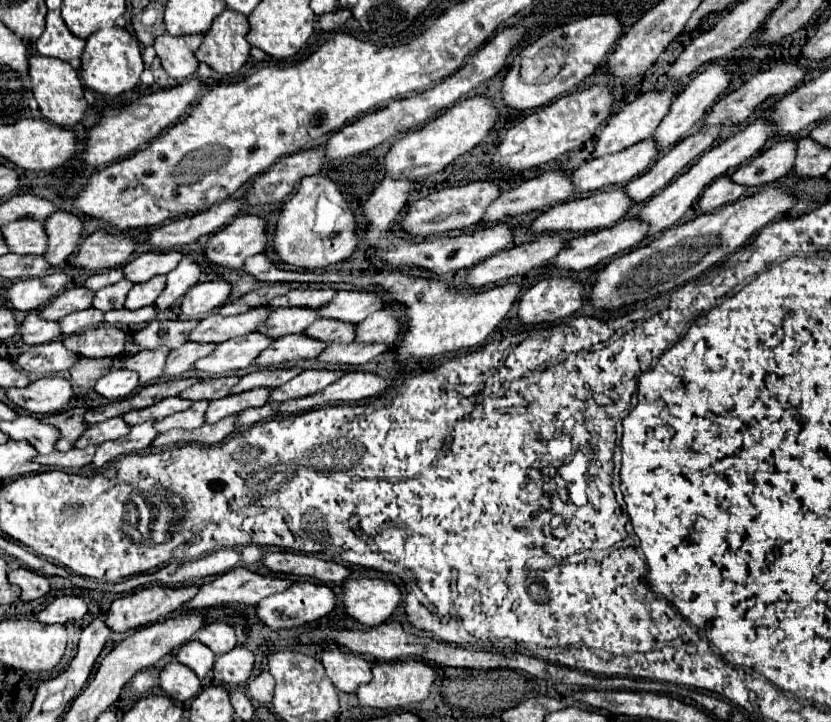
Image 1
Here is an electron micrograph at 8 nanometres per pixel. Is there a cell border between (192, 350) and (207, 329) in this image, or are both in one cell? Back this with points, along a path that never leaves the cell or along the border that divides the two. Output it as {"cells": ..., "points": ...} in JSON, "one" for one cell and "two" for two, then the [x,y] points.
{"cells":"two","points":[[187,341],[199,342],[199,345],[209,345],[209,343],[217,345]]}

